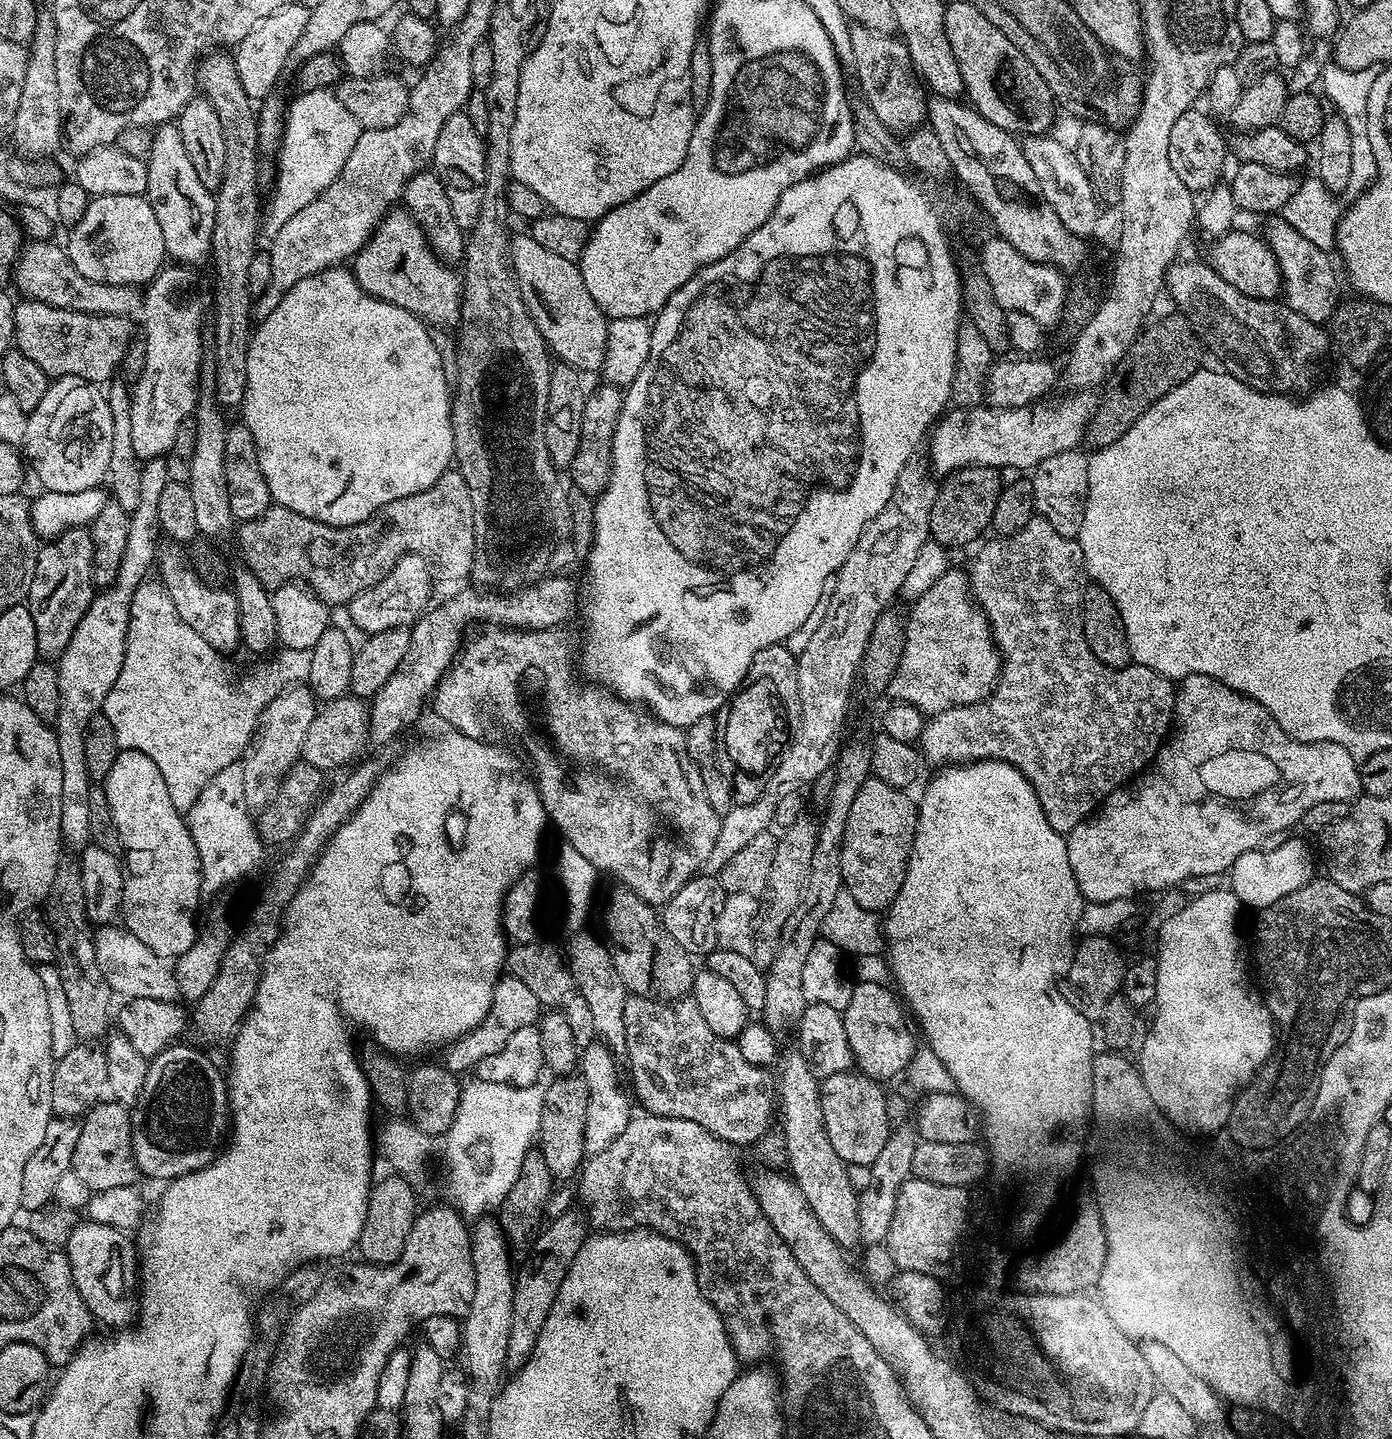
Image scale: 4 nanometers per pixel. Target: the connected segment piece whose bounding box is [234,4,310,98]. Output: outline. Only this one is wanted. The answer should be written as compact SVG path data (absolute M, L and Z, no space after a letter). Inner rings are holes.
M280 4L273 12L265 14L261 20L256 20L248 28L248 33L240 40L240 45L234 51L236 73L240 76L244 89L249 97L264 96L272 88L272 83L280 76L284 63L296 50L298 38L302 38L302 30L306 30L309 5Z

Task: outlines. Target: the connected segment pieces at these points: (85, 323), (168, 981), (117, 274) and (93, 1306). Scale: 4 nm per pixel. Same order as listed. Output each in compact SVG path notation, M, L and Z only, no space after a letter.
M31 298L21 301L14 310L15 347L26 354L26 358L38 362L49 377L76 376L72 378L100 386L103 380L111 381L117 375L128 345L134 339L131 319L127 315L97 314L91 310L79 312Z
M127 927L104 928L95 933L98 966L106 978L108 987L113 993L124 995L124 998L154 998L155 1000L175 1001L178 996L178 985L175 971L170 967L165 957L157 956L142 938L138 938Z
M117 192L111 194L96 194L87 201L86 204L87 215L92 215L92 220L85 222L81 228L76 228L72 232L72 237L68 240L68 248L66 247L67 259L88 278L90 282L103 282L105 284L125 284L143 286L148 280L151 281L156 273L160 271L162 265L166 260L166 253L164 250L164 239L162 238L162 226L158 226L158 218L154 218L154 210L149 206L147 199L144 196L131 196L130 194L118 194Z
M91 1218L85 1219L85 1224L80 1224L68 1233L66 1255L70 1262L70 1270L74 1278L74 1286L78 1294L84 1299L84 1305L88 1307L89 1313L106 1323L114 1325L114 1328L123 1327L130 1316L130 1302L126 1292L126 1286L133 1284L134 1268L138 1266L138 1254L134 1252L133 1246L121 1229L110 1225L104 1225Z

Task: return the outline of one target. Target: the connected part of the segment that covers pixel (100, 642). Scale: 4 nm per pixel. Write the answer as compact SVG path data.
M155 459L143 465L141 502L128 517L130 534L126 538L126 554L122 554L122 562L111 584L93 595L86 614L82 614L82 622L78 622L74 630L74 638L70 638L70 646L66 646L66 650L60 655L56 664L60 709L54 721L54 731L58 742L58 758L62 762L60 838L65 845L73 844L76 850L84 848L90 840L88 795L93 785L89 781L86 770L84 735L90 718L103 709L106 694L118 678L118 670L122 668L128 637L130 602L134 598L134 590L139 584L143 584L149 575L148 567L156 556L158 494L162 494L162 486L166 486L170 479L167 466L160 463L164 462Z

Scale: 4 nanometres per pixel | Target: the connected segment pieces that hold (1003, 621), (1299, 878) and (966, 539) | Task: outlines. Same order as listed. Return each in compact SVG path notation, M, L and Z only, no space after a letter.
M1034 518L1030 522L1026 522L1026 526L1022 526L1017 532L997 535L995 537L997 540L985 539L979 545L979 548L981 547L980 553L977 554L972 568L970 567L970 591L980 612L991 624L992 637L1000 651L1002 663L999 679L994 685L994 691L983 703L957 706L947 712L935 713L925 723L918 748L927 763L929 760L932 764L940 764L936 766L959 766L971 764L977 760L1001 760L1010 766L1014 766L1032 783L1032 789L1038 794L1038 800L1050 822L1050 826L1054 826L1056 832L1067 834L1074 831L1089 816L1093 815L1117 788L1124 787L1133 777L1145 771L1148 765L1155 760L1157 752L1165 743L1166 737L1174 724L1176 688L1173 681L1169 680L1168 677L1141 664L1132 662L1124 668L1111 668L1094 656L1087 639L1084 637L1084 618L1081 609L1078 607L1078 592L1076 596L1076 587L1080 584L1080 572L1082 576L1085 571L1084 555L1080 549L1079 539L1072 537L1071 540L1070 537L1063 536L1063 534L1068 534L1061 531L1051 519L1048 519L1049 521L1040 519Z
M1298 838L1286 840L1266 854L1262 853L1261 849L1247 851L1235 860L1230 870L1232 891L1239 897L1241 905L1250 906L1252 910L1265 908L1302 888L1314 878L1316 872L1307 846Z
M971 464L957 469L951 475L945 475L936 489L934 506L930 510L929 537L948 548L964 548L972 543L975 545L985 535L983 532L989 531L994 506L998 506L1000 497L1000 476L997 469L980 464Z

